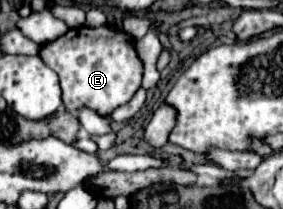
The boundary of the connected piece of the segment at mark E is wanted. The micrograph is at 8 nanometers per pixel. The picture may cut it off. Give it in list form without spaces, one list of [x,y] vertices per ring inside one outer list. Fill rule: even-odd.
[[[110,26],[70,28],[58,40],[44,44],[40,58],[60,76],[62,102],[72,114],[80,108],[90,108],[102,116],[110,116],[136,94],[142,82],[142,62],[136,54],[134,38]]]

